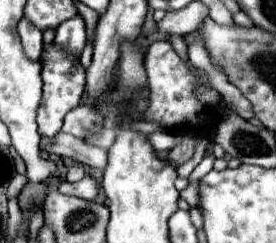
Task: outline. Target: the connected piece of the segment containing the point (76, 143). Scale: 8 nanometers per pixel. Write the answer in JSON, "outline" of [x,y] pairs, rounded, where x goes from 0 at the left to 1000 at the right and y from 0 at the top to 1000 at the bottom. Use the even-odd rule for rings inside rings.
{"outline":[[[203,551],[188,568],[152,560],[145,568],[145,617],[174,626],[174,634],[203,634],[225,650],[261,650],[290,675],[319,675],[333,691],[377,691],[384,683],[384,617],[370,609],[341,609],[312,584],[297,584],[297,568],[254,560],[254,551]]]}

